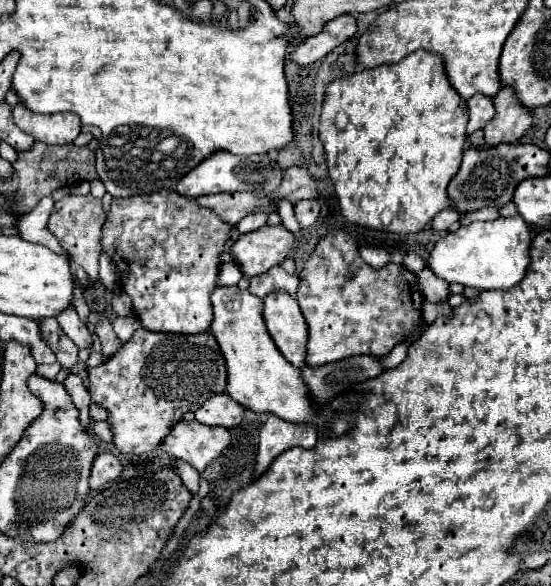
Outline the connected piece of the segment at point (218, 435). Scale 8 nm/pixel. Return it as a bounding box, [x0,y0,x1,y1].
[162,420,230,472]

